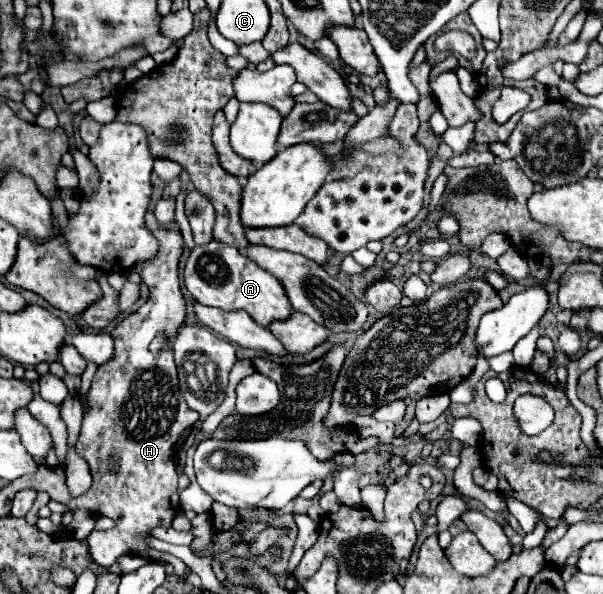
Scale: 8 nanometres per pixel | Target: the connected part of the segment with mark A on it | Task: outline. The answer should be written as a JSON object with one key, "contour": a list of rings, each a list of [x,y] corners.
{"contour":[[[212,240],[206,246],[198,246],[190,252],[184,268],[184,284],[196,302],[204,306],[214,306],[226,312],[244,310],[260,326],[268,326],[274,320],[286,320],[294,312],[286,290],[276,276],[262,270],[250,258],[242,256],[236,248]]]}

